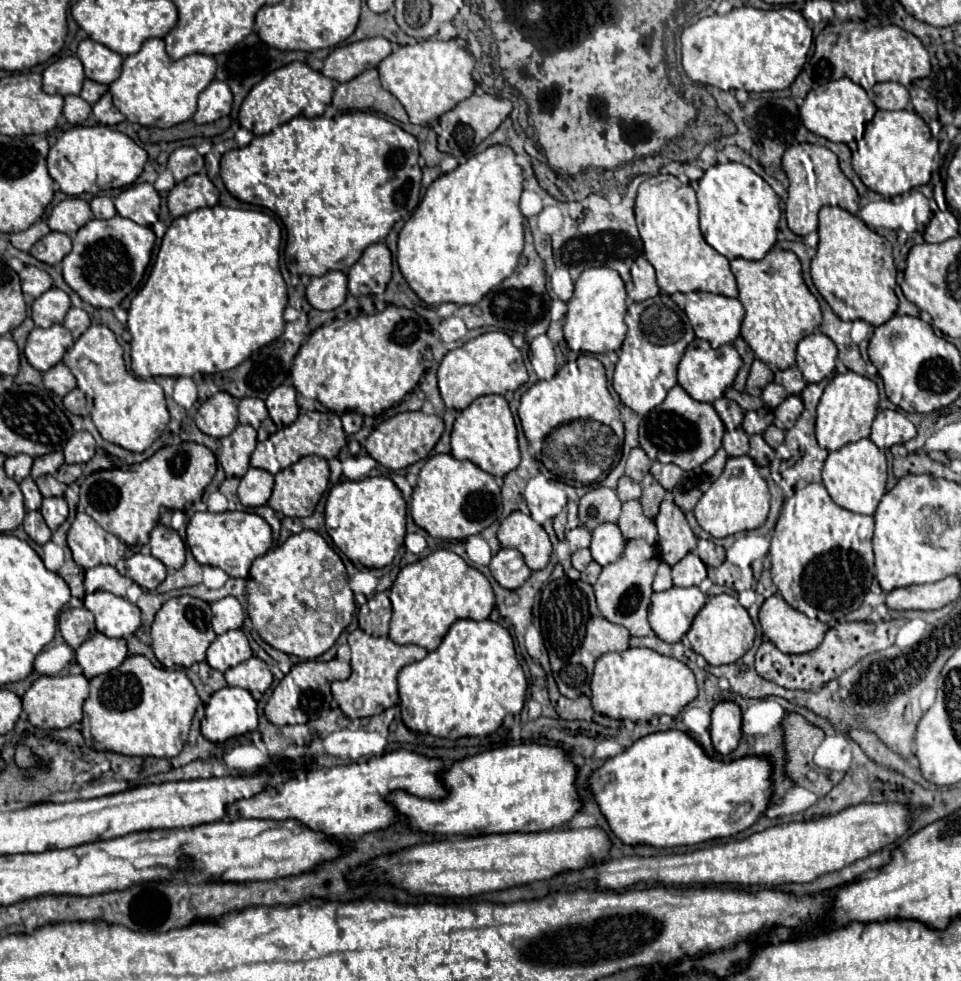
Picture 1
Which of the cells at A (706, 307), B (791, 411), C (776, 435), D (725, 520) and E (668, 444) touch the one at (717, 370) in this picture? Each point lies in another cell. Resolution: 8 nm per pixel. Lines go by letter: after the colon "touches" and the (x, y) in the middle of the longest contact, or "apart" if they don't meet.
A: touches (710, 343)
B: apart
C: apart
D: apart
E: touches (691, 396)

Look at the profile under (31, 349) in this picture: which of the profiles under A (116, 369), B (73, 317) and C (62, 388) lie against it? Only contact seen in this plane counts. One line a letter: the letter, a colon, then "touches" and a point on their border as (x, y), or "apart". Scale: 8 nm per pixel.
A: touches (67, 350)
B: touches (68, 330)
C: touches (51, 366)

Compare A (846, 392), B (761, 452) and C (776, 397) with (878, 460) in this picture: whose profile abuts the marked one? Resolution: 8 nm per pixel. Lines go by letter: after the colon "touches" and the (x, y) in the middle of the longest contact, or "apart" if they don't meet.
A: touches (849, 443)
B: apart
C: apart

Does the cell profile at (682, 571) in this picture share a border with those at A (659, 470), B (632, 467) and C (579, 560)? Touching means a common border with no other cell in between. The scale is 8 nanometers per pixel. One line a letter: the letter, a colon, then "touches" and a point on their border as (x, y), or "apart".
A: apart
B: apart
C: apart

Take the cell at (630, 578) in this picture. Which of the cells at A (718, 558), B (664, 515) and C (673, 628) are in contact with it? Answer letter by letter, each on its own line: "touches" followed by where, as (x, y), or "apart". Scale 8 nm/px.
A: apart
B: touches (659, 552)
C: touches (647, 612)

